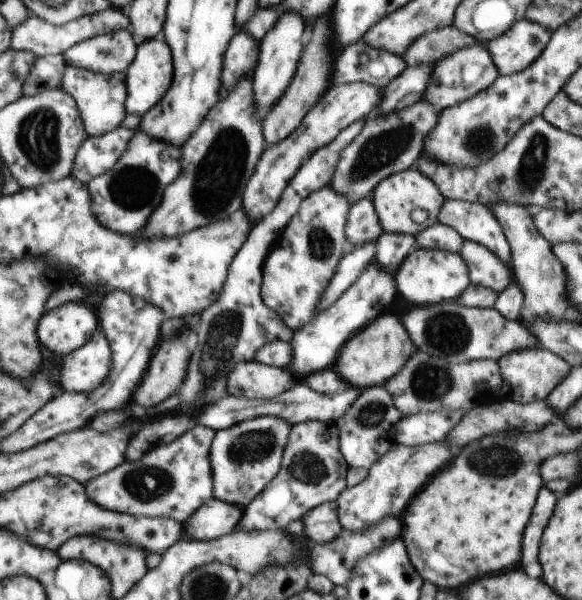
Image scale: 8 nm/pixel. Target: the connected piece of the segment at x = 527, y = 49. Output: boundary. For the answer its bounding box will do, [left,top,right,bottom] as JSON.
[487,21,551,76]

